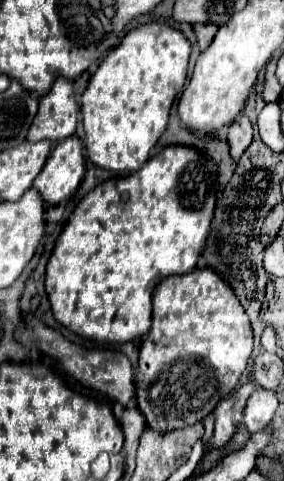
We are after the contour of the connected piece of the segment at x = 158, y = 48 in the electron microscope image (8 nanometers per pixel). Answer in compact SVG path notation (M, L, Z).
M148 22L132 28L100 62L80 98L86 152L96 166L114 172L136 172L150 158L150 150L166 130L172 102L184 88L190 52L192 44L180 30Z

